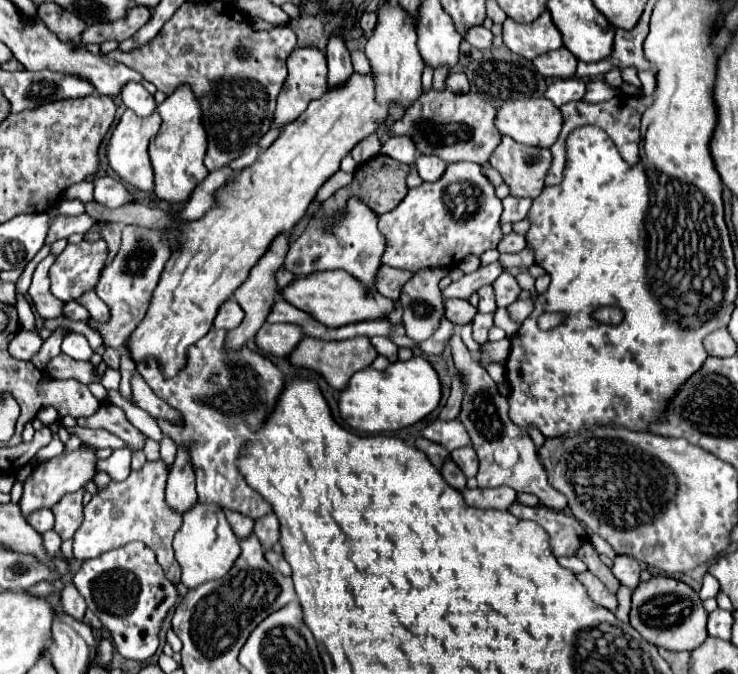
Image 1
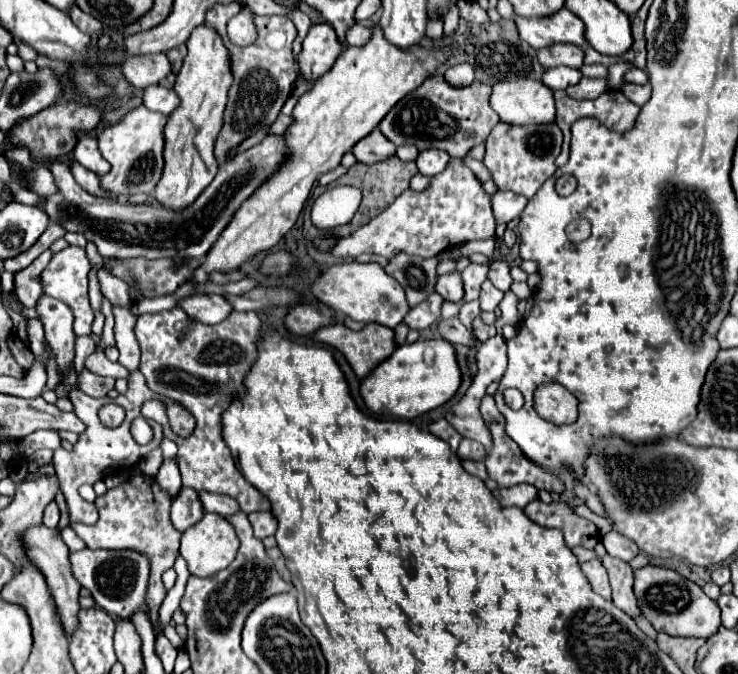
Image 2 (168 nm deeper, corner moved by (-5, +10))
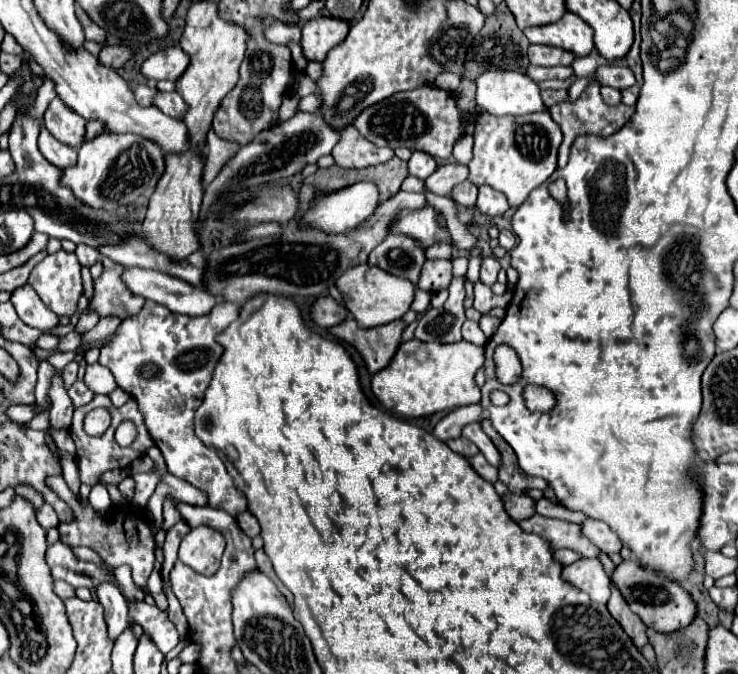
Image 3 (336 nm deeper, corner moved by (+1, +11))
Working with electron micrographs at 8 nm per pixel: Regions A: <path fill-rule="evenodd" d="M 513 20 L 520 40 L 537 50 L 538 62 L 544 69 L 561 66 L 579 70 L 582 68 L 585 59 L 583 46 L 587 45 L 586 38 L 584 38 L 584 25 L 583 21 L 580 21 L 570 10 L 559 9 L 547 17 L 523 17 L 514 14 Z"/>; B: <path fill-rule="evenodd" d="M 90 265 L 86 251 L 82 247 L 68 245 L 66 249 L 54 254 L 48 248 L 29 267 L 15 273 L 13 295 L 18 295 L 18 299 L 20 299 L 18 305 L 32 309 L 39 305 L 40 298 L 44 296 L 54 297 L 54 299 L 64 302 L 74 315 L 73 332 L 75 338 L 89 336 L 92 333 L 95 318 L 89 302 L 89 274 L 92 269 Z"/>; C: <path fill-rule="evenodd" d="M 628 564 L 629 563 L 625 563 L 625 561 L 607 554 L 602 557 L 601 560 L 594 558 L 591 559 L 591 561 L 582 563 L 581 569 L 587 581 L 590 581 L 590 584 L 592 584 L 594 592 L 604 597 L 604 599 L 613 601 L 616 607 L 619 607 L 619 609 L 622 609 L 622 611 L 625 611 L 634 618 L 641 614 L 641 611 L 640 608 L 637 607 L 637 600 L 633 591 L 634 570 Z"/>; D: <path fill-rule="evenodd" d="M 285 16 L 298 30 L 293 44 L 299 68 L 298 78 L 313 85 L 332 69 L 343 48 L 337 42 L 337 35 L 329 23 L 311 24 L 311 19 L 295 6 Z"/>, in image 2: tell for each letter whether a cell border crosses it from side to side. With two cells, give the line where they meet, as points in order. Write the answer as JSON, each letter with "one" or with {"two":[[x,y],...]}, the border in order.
{"A":{"two":[[582,46],[572,42],[555,42],[550,46],[536,49]]},"B":{"two":[[53,254],[41,272],[41,281],[45,295]]},"C":{"two":[[601,560],[601,565],[607,572],[611,599]]},"D":{"two":[[311,24],[301,40],[300,49],[296,57]]}}

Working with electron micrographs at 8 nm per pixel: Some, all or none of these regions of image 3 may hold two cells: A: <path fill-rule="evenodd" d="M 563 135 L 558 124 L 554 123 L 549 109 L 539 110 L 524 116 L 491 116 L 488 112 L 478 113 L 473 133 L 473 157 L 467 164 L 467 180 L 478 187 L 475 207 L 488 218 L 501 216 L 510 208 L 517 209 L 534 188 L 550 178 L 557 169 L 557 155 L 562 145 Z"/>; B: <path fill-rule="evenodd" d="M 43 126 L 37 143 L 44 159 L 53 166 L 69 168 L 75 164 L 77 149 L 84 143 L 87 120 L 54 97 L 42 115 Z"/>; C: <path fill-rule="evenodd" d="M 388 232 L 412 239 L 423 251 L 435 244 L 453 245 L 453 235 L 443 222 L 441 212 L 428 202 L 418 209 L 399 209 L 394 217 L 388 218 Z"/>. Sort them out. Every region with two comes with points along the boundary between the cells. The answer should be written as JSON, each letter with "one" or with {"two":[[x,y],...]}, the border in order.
{"A":{"two":[[478,187],[488,184],[498,189],[505,196],[507,203],[511,207]]},"B":{"two":[[43,126],[62,142],[72,144],[77,148]]},"C":"one"}

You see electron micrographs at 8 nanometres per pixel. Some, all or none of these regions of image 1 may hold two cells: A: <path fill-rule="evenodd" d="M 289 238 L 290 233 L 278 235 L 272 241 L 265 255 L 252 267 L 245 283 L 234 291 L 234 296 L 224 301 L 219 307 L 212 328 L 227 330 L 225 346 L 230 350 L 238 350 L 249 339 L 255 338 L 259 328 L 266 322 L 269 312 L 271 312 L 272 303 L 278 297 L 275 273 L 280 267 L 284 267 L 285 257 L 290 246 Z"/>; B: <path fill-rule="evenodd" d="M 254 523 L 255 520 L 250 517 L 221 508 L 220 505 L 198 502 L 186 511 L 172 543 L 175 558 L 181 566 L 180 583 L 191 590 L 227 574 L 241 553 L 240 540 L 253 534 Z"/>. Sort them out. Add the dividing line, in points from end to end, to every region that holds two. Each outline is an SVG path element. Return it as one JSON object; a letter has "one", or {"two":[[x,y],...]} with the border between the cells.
{"A":{"two":[[234,296],[233,298],[243,311],[243,317],[236,327],[227,331]]},"B":{"two":[[222,508],[222,513],[230,529],[239,540]]}}

